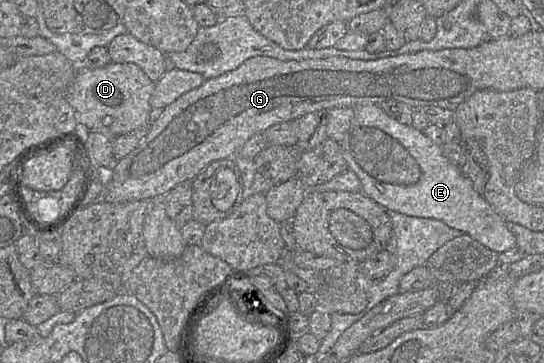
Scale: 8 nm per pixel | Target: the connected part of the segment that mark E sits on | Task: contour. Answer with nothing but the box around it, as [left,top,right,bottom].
[338,105,516,253]

